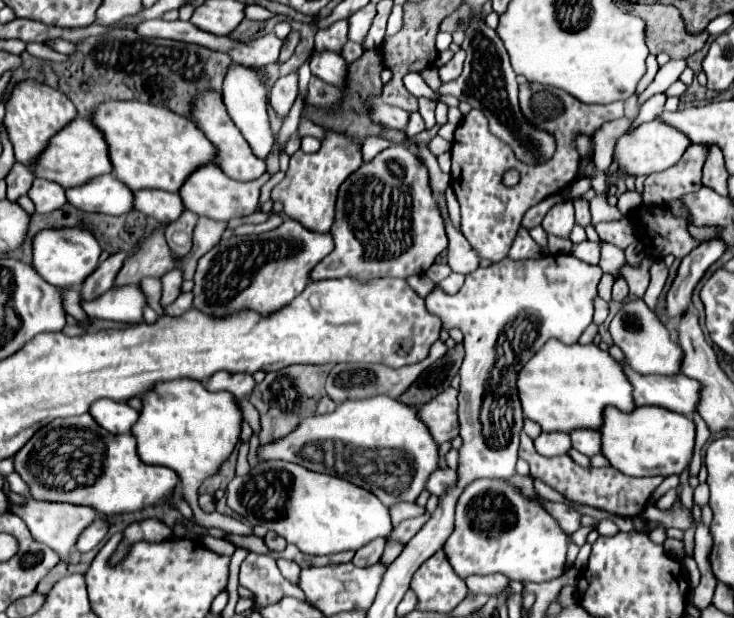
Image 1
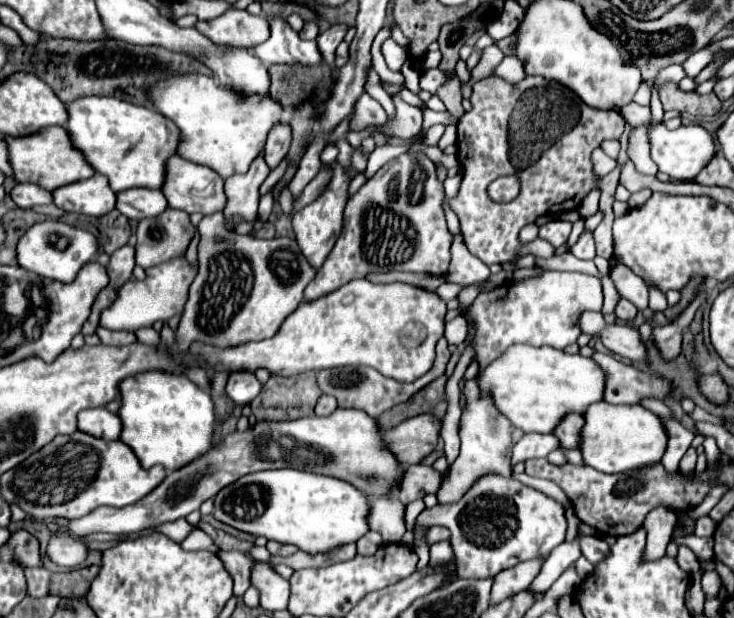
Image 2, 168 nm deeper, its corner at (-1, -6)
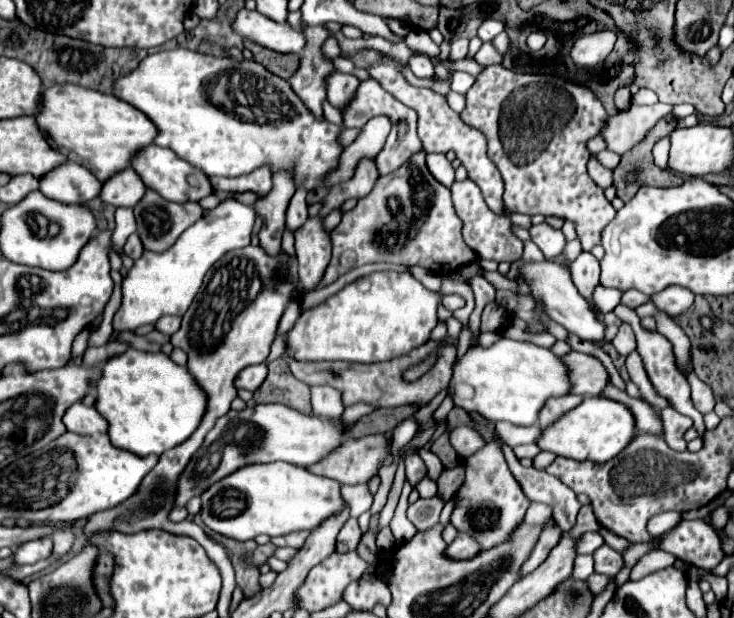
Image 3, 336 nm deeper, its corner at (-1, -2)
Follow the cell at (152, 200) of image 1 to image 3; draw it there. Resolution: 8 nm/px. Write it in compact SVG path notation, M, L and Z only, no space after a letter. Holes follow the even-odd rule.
M125 168L103 182L99 198L113 206L135 206L143 194L145 184L141 184L141 178L133 172L133 168Z

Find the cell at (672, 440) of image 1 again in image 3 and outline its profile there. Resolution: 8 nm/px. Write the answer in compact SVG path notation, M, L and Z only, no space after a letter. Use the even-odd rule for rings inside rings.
M585 398L579 406L575 406L571 412L565 412L559 420L555 420L551 426L543 428L537 436L535 444L541 450L553 452L557 456L573 458L573 460L593 460L593 462L605 462L617 456L629 444L629 440L635 434L633 414L619 402L613 402L609 398Z

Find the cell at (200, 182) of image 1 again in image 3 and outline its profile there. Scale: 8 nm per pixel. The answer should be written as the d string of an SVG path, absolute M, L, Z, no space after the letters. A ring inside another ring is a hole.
M149 144L147 148L137 150L131 158L131 168L139 174L139 178L145 182L147 188L153 188L157 194L165 196L165 200L169 200L169 202L177 202L177 204L181 202L183 204L189 200L201 200L203 196L213 192L209 188L209 178L201 170L197 170L191 164L187 164L185 160L181 160L169 148Z

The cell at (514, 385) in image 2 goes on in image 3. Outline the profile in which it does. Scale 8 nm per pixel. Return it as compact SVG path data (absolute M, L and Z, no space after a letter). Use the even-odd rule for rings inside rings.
M499 338L489 348L483 348L481 344L471 346L461 358L455 360L453 376L451 376L451 382L447 388L447 394L451 396L453 404L463 408L465 412L479 414L493 422L505 420L515 426L535 424L541 404L545 404L545 400L549 396L561 396L565 392L569 392L569 378L567 378L567 368L563 368L559 356L555 356L547 348L541 348L541 346L535 346L529 342L515 342L509 338Z

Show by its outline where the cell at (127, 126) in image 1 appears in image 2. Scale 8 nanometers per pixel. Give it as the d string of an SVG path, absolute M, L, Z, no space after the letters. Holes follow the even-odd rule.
M85 96L73 104L67 106L69 110L69 134L73 136L73 144L85 152L85 158L89 164L103 176L109 178L109 186L113 192L129 190L129 188L151 188L161 190L167 176L167 160L177 154L177 146L181 142L179 128L161 112L133 106L129 102L117 100L117 98L103 98L103 96Z

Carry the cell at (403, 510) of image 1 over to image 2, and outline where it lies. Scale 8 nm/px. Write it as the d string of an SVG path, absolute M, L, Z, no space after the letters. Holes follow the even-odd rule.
M381 498L371 502L371 514L369 514L371 530L379 532L383 536L385 544L397 544L405 528L405 506L399 502L399 498Z

